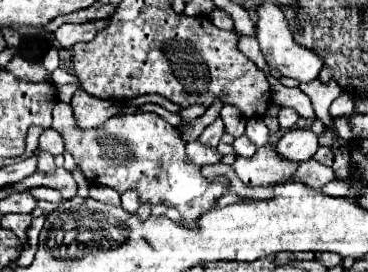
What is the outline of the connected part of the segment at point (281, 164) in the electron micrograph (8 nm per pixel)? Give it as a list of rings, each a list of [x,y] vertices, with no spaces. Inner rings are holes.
[[[265,145],[259,147],[257,153],[249,159],[235,157],[235,163],[231,167],[247,187],[257,187],[257,185],[273,185],[293,179],[297,163],[281,159],[271,145]]]

